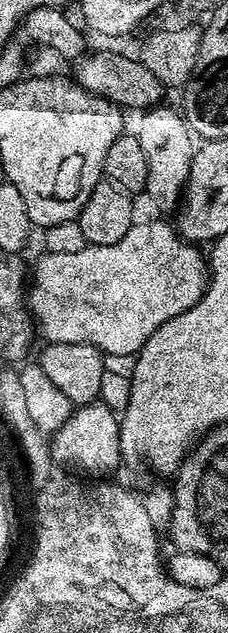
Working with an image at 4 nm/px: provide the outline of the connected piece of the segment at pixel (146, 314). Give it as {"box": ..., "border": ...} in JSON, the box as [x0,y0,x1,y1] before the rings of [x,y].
{"box":[29,220,209,357],"border":[[[151,220],[148,224],[132,223],[125,238],[109,246],[93,244],[77,250],[77,254],[43,254],[35,264],[35,281],[29,284],[29,311],[38,335],[43,335],[48,344],[88,344],[108,357],[134,357],[157,326],[177,318],[177,314],[185,314],[202,298],[209,264],[204,253],[202,256],[195,248],[198,247],[184,240],[170,223]]]}

